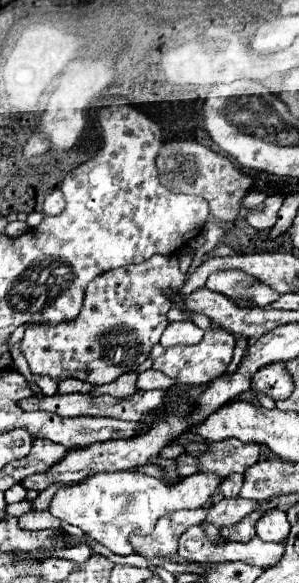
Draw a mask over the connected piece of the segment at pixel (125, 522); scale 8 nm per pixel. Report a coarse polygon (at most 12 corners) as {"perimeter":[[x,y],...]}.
{"perimeter":[[133,470],[59,488],[55,518],[113,554],[131,532],[203,508],[223,480],[199,472],[169,488]]}

